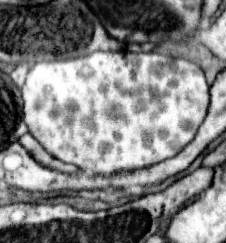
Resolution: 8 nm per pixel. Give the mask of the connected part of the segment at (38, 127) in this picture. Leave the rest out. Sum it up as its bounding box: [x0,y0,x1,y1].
[22,52,210,174]

